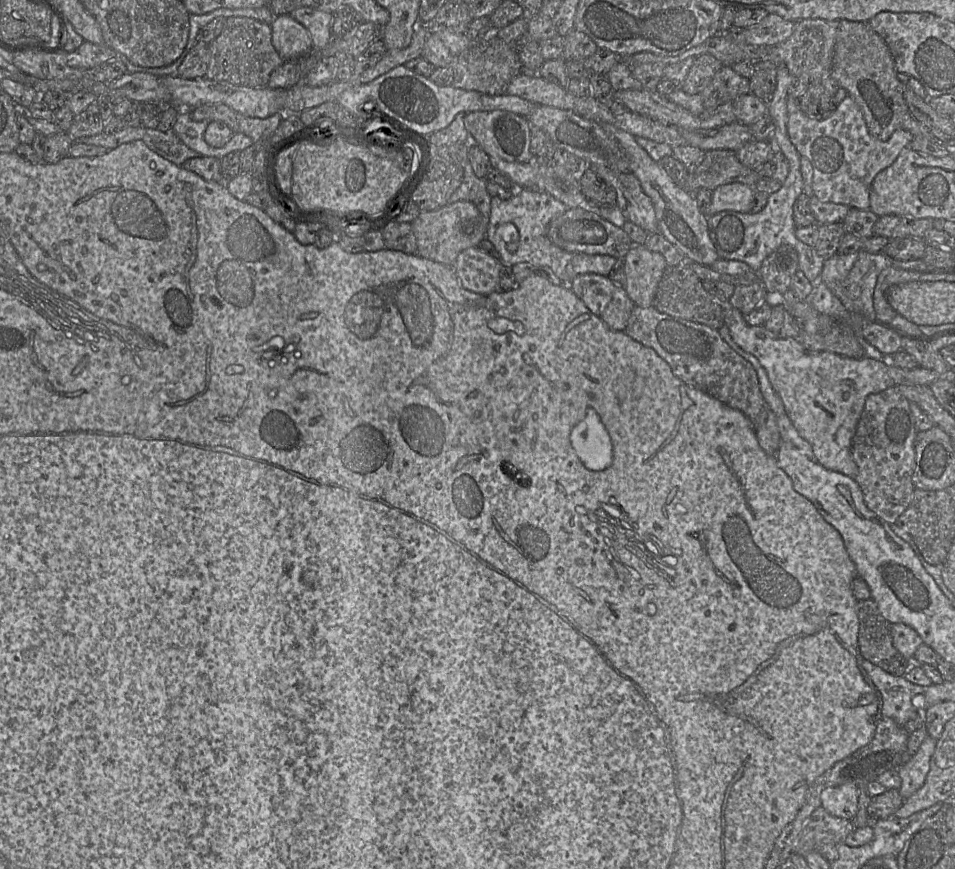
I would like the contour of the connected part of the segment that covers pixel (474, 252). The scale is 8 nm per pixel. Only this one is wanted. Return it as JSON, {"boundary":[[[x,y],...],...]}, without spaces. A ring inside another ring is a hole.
{"boundary":[[[473,247],[457,256],[453,269],[463,288],[478,294],[490,294],[501,291],[499,281],[502,266],[498,258],[480,247]]]}

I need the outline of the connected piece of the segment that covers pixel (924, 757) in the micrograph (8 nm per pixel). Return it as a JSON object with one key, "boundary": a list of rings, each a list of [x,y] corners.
{"boundary":[[[928,735],[918,751],[909,756],[908,760],[897,769],[901,779],[898,791],[903,800],[911,797],[923,786],[930,769],[930,759],[934,753],[936,741]]]}

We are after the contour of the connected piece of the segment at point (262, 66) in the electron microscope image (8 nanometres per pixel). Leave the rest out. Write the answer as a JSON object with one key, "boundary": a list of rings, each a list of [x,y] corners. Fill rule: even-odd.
{"boundary":[[[230,17],[221,33],[208,44],[209,64],[205,77],[216,81],[247,87],[268,87],[271,73],[285,60],[281,58],[272,44],[271,25],[248,17]]]}

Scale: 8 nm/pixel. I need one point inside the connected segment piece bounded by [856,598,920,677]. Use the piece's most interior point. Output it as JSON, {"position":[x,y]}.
{"position":[875,642]}

